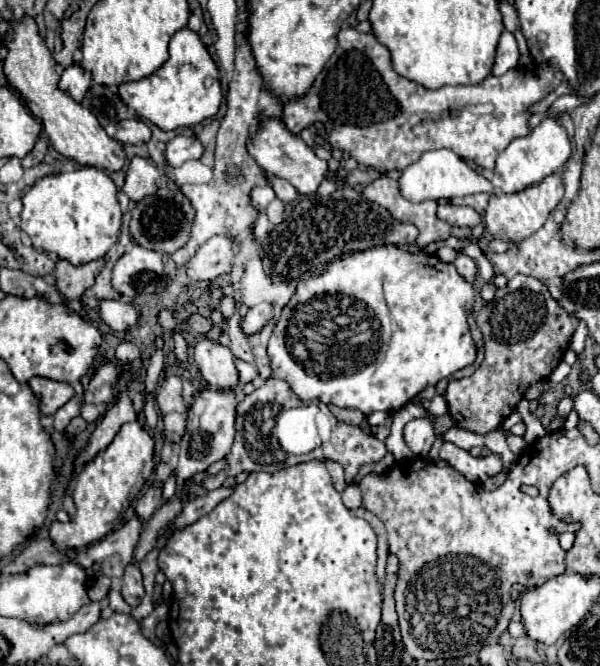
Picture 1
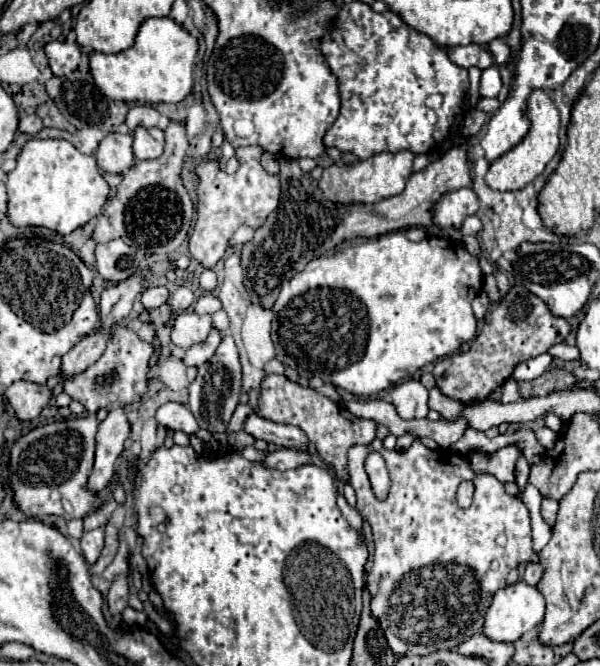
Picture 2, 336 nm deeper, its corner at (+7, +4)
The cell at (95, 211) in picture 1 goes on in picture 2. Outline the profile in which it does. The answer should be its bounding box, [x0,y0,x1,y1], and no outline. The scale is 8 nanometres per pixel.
[7,140,109,236]

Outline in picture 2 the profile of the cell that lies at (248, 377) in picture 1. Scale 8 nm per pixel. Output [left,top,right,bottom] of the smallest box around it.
[189,336,241,434]

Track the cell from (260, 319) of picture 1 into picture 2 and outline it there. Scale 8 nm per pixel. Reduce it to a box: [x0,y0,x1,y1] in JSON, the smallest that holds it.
[183,328,225,366]

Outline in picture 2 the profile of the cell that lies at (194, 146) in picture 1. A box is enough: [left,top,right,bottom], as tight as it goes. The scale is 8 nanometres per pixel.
[133,128,165,160]

